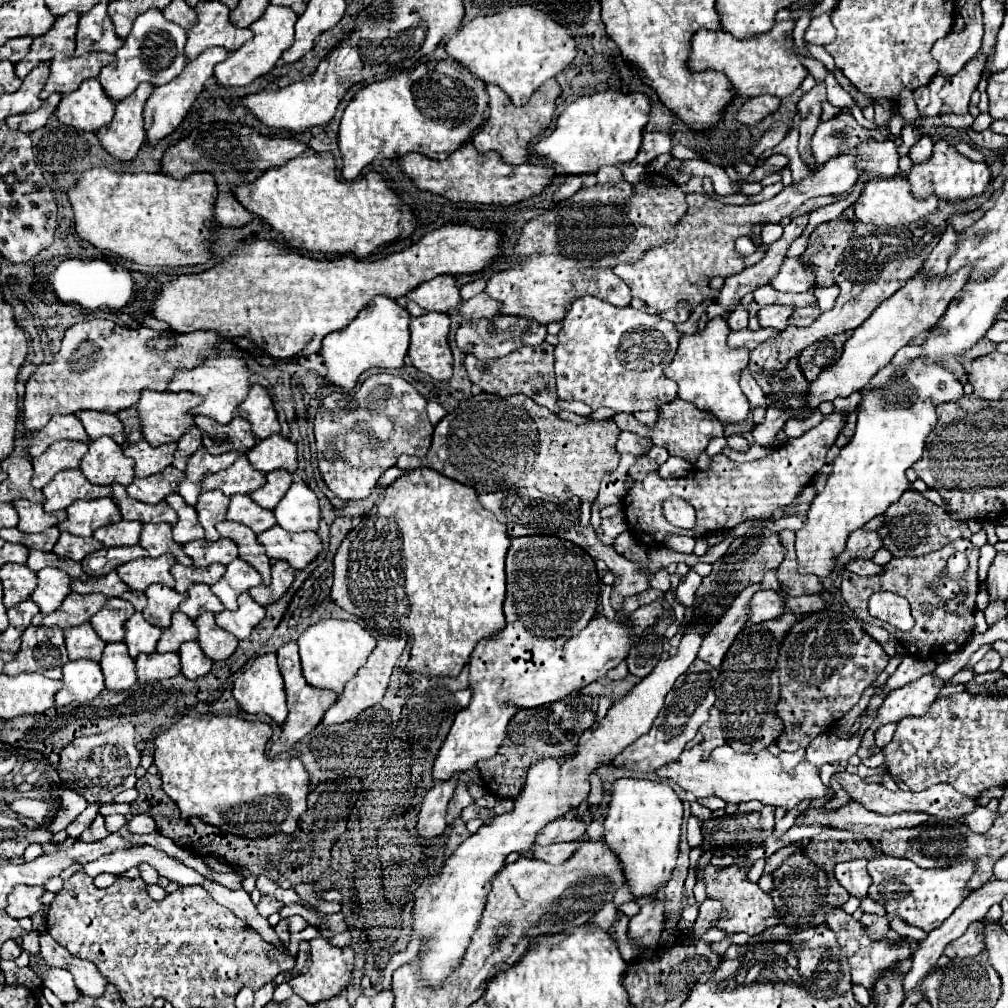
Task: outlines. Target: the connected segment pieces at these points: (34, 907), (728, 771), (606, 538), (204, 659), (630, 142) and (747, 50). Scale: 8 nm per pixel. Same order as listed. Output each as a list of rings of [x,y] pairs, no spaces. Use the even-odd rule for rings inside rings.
[[[18,886],[14,888],[14,892],[8,896],[8,916],[20,920],[26,916],[34,916],[42,904],[40,904],[40,896],[44,894],[44,888],[40,886]]]
[[[696,744],[692,748],[686,748],[674,762],[668,762],[656,770],[660,778],[670,778],[676,782],[682,790],[694,794],[696,798],[708,798],[718,796],[724,802],[740,804],[758,800],[762,804],[782,806],[786,810],[792,810],[796,804],[800,804],[804,798],[820,798],[828,794],[830,790],[820,782],[820,774],[816,766],[810,762],[800,762],[796,766],[794,776],[782,770],[782,764],[776,756],[772,756],[768,750],[760,750],[758,754],[738,754],[728,744],[718,746],[710,752],[708,758],[702,756],[702,746]]]
[[[620,512],[620,514],[612,516],[612,518],[604,518],[602,524],[600,524],[600,528],[596,530],[596,534],[598,534],[598,538],[600,538],[602,544],[606,544],[606,546],[614,546],[616,536],[622,534],[622,532],[626,532],[626,530],[628,530],[626,518],[624,518],[622,512]]]
[[[186,642],[180,646],[180,658],[182,658],[182,674],[190,680],[196,680],[200,676],[206,676],[212,668],[212,660],[202,652],[198,642]]]
[[[604,90],[604,92],[590,94],[590,96],[580,96],[570,106],[566,106],[566,110],[556,120],[556,130],[550,136],[542,138],[534,146],[534,150],[538,156],[558,164],[560,170],[564,168],[566,174],[576,174],[576,176],[578,174],[594,174],[602,166],[620,166],[620,164],[632,162],[636,158],[640,144],[642,144],[644,126],[648,124],[648,114],[650,114],[650,100],[642,92],[624,94],[618,90]]]
[[[780,10],[776,16],[776,24],[770,32],[752,36],[752,38],[734,38],[730,32],[724,30],[698,30],[694,34],[694,50],[690,54],[688,66],[692,72],[704,72],[704,70],[716,70],[730,78],[734,90],[740,96],[762,96],[762,94],[774,94],[778,98],[790,96],[802,80],[808,76],[808,70],[798,60],[794,52],[794,18],[790,16],[792,10]]]

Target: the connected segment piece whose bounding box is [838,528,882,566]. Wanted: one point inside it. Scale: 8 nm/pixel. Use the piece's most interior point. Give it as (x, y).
(862, 544)

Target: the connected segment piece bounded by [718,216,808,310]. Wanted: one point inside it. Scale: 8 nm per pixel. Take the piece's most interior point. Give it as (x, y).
(739, 285)

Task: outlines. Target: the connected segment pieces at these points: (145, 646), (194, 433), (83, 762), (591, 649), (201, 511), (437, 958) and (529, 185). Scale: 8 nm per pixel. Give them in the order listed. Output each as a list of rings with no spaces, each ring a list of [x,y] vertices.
[[[134,612],[130,616],[130,620],[124,624],[124,630],[126,630],[124,642],[128,644],[132,658],[136,658],[140,652],[146,654],[154,652],[162,634],[162,630],[158,626],[152,626],[140,612]]]
[[[192,426],[180,440],[178,440],[178,448],[174,454],[174,468],[178,470],[186,470],[186,462],[188,458],[202,446],[202,430],[198,426]]]
[[[118,724],[104,734],[92,734],[72,740],[60,752],[58,776],[66,788],[82,794],[90,804],[92,802],[112,802],[116,794],[134,788],[136,784],[136,768],[140,766],[140,750],[134,742],[134,726]]]
[[[602,614],[592,618],[590,624],[576,636],[572,636],[560,650],[550,654],[546,660],[530,662],[524,668],[516,670],[500,688],[498,702],[510,704],[518,710],[536,708],[542,704],[550,704],[562,700],[564,696],[572,694],[588,686],[590,682],[604,678],[608,670],[616,668],[630,650],[630,626],[618,620],[606,620]]]
[[[202,492],[198,504],[196,504],[196,512],[200,518],[200,524],[204,526],[206,532],[206,540],[216,542],[220,538],[220,534],[216,532],[216,522],[226,520],[226,510],[228,510],[230,498],[224,496],[222,492]]]
[[[690,626],[684,630],[676,656],[670,660],[658,662],[654,670],[642,678],[624,698],[620,698],[608,714],[592,724],[580,738],[578,748],[566,758],[546,758],[536,762],[528,770],[526,784],[520,796],[514,800],[512,812],[502,816],[494,816],[490,824],[482,826],[476,834],[464,840],[456,852],[446,860],[442,874],[424,878],[422,886],[414,892],[414,930],[412,934],[420,934],[420,938],[428,938],[428,952],[422,958],[422,980],[430,986],[442,984],[446,976],[458,966],[458,960],[466,952],[470,936],[478,928],[478,920],[482,916],[484,900],[488,896],[488,882],[496,876],[496,872],[504,866],[504,860],[512,852],[524,853],[534,845],[538,830],[542,830],[548,822],[566,816],[572,808],[580,806],[590,792],[588,776],[610,762],[616,754],[620,754],[626,746],[630,746],[636,738],[646,734],[658,716],[664,696],[670,692],[672,684],[680,674],[688,670],[688,666],[696,660],[698,648],[704,640],[704,630]]]
[[[466,142],[462,148],[458,148],[454,154],[450,154],[446,160],[430,160],[422,154],[406,154],[402,158],[404,172],[416,182],[420,190],[428,190],[434,194],[440,194],[454,202],[472,202],[472,204],[518,204],[522,200],[534,198],[544,192],[546,186],[554,182],[556,172],[548,166],[534,166],[534,164],[522,164],[522,166],[510,166],[502,162],[498,152],[476,152],[472,142]]]

